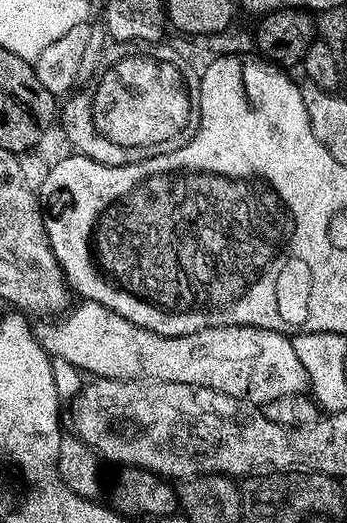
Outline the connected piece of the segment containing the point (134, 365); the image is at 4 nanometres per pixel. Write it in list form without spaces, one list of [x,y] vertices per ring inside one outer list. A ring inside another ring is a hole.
[[[82,300],[80,304],[77,310],[74,308],[68,316],[61,319],[66,321],[61,321],[58,325],[38,324],[35,332],[37,342],[50,358],[67,359],[82,374],[106,381],[166,381],[198,385],[258,407],[264,407],[271,403],[271,399],[279,399],[282,395],[295,395],[309,389],[307,371],[303,371],[303,363],[299,363],[299,355],[295,355],[292,340],[284,333],[250,325],[224,325],[195,331],[191,335],[168,337],[123,319],[123,315],[103,307],[98,301]]]

